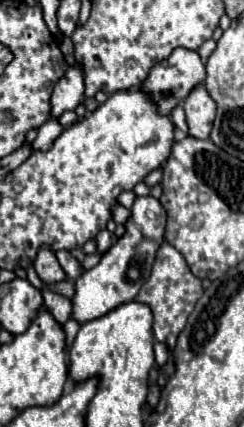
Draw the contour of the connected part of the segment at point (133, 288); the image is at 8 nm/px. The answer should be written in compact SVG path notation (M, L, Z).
M137 196L131 212L133 212L133 216L125 224L127 226L125 236L121 236L105 252L105 256L101 258L101 262L97 266L93 266L81 278L75 280L75 294L71 298L71 304L73 304L71 318L77 320L79 324L101 318L107 312L111 312L127 302L133 302L139 288L151 274L151 266L153 266L155 254L157 254L157 248L163 242L167 216L165 216L165 210L161 208L159 200L155 200L153 196Z

